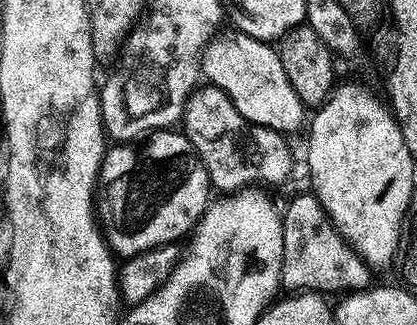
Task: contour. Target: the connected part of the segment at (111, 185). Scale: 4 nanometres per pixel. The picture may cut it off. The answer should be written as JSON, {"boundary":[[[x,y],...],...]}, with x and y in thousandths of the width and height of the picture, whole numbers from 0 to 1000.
{"boundary":[[[379,397],[353,428],[333,465],[266,449],[245,489],[230,662],[266,775],[283,791],[333,785],[396,748],[444,738],[508,612],[492,508],[434,400]]]}

